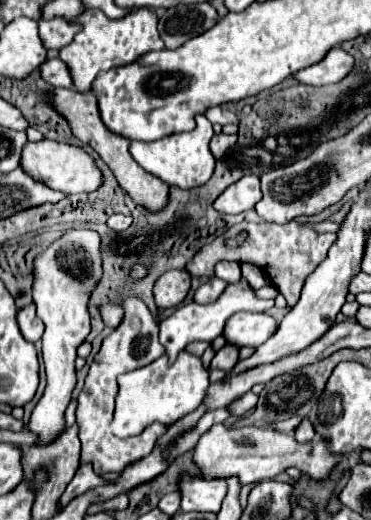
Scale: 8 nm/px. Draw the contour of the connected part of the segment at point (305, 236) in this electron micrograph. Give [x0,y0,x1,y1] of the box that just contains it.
[187,220,335,306]

